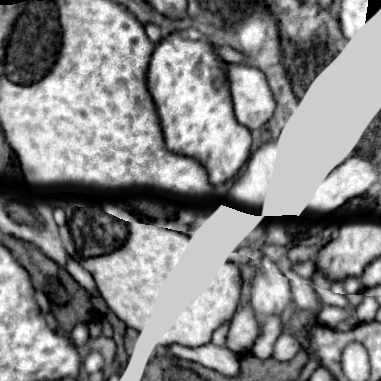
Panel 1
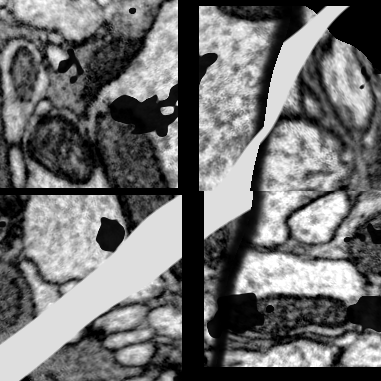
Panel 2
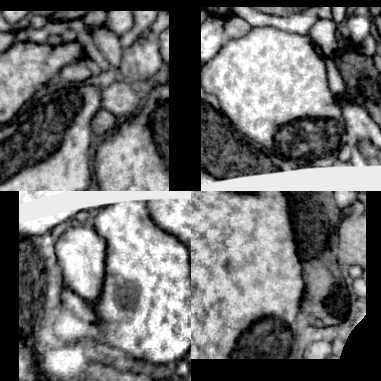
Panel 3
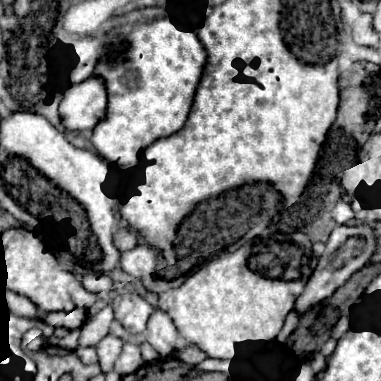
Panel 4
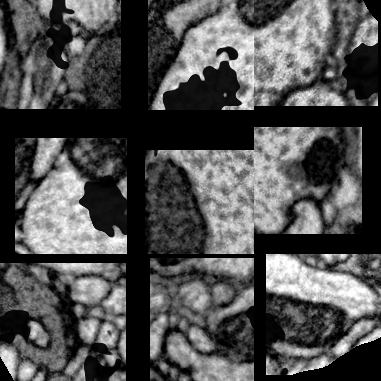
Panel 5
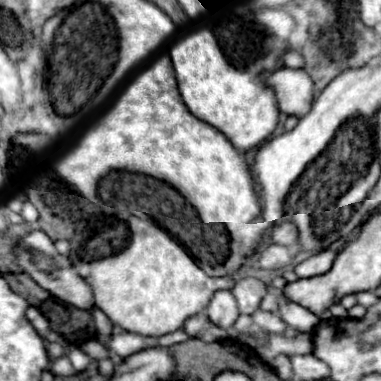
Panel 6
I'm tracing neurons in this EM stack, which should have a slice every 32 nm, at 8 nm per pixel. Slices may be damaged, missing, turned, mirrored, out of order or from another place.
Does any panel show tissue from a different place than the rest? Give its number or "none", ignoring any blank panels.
none

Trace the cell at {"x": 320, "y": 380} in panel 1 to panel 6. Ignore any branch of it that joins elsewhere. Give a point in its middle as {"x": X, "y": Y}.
{"x": 307, "y": 368}

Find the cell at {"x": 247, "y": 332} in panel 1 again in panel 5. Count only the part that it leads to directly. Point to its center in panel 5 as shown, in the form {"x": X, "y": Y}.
{"x": 87, "y": 291}

